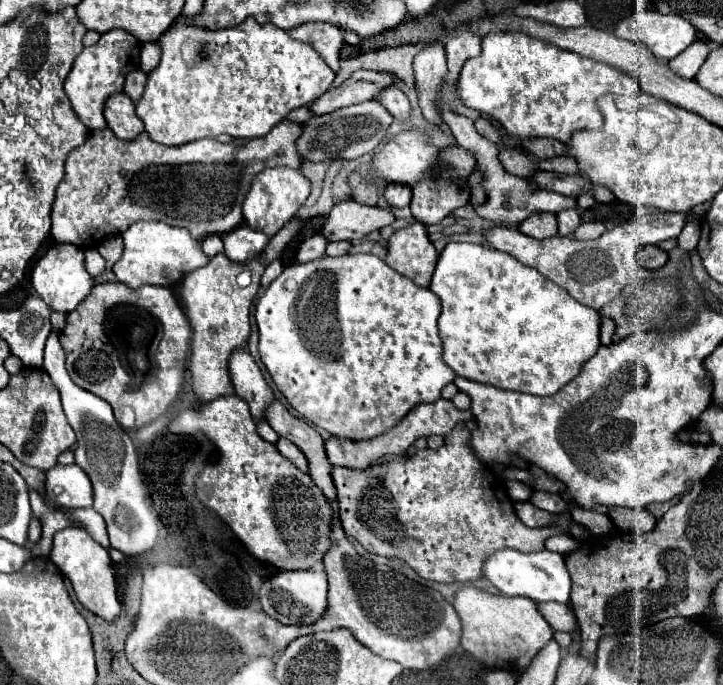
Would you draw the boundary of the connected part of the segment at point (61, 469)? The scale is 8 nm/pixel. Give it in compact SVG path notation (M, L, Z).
M54 466L46 472L44 500L56 510L74 510L92 506L92 484L80 466Z

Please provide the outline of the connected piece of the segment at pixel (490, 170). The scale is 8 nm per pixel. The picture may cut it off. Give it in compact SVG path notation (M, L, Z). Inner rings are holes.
M442 114L442 120L448 124L448 128L452 130L456 142L460 146L464 146L466 150L470 150L474 156L476 156L476 170L480 170L482 178L484 178L484 190L486 190L486 196L488 200L476 208L478 216L486 218L486 220L492 220L492 222L500 222L504 226L518 226L524 218L528 218L532 212L538 212L538 210L546 210L546 212L560 212L564 208L570 208L570 206L576 206L576 200L574 198L568 198L568 196L562 196L562 194L556 194L556 192L548 192L548 190L536 190L532 192L528 188L528 180L522 180L518 176L512 176L508 174L502 166L500 166L500 160L498 160L498 148L494 142L482 138L476 128L474 128L474 122L466 116L460 116L460 114Z

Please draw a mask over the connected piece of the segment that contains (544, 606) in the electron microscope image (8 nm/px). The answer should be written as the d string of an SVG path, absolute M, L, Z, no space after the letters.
M542 602L536 606L538 606L538 612L546 618L546 622L554 630L566 630L566 632L576 630L576 618L574 618L570 606L562 606L556 602Z

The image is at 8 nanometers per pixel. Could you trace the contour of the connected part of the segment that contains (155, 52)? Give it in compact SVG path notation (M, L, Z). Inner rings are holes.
M154 42L144 44L142 52L140 52L140 68L144 72L150 72L150 70L156 68L158 60L160 60L160 48L158 48L158 44L154 44Z

